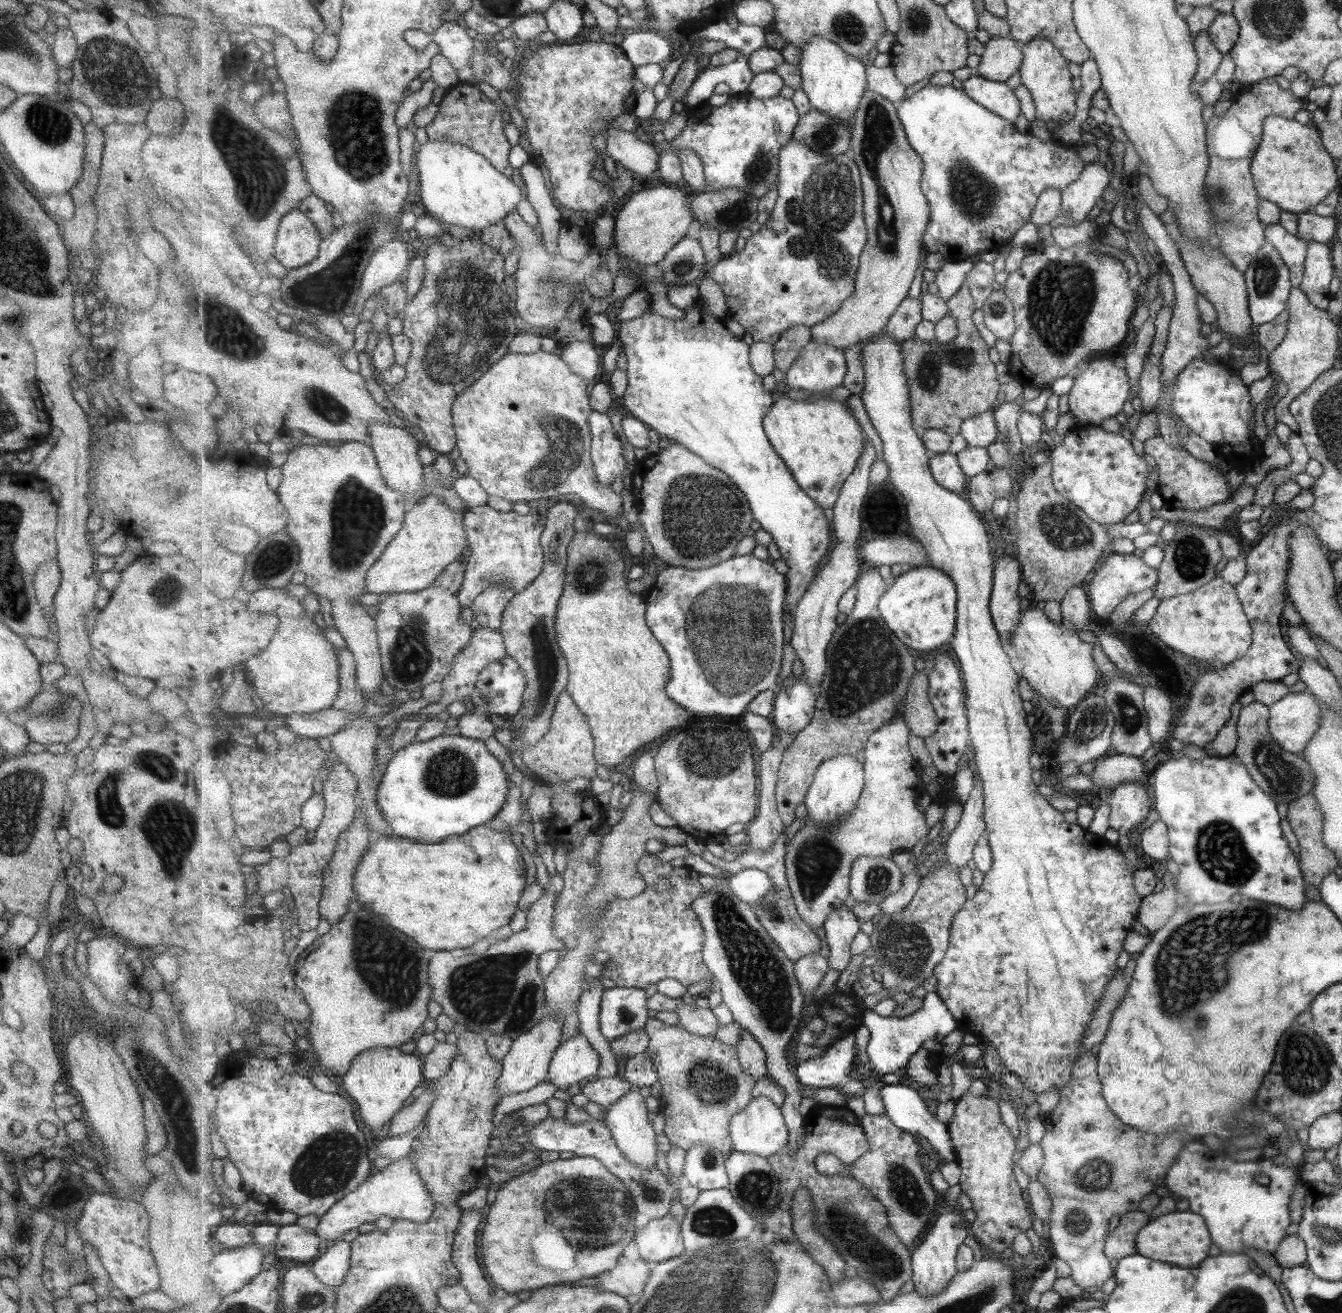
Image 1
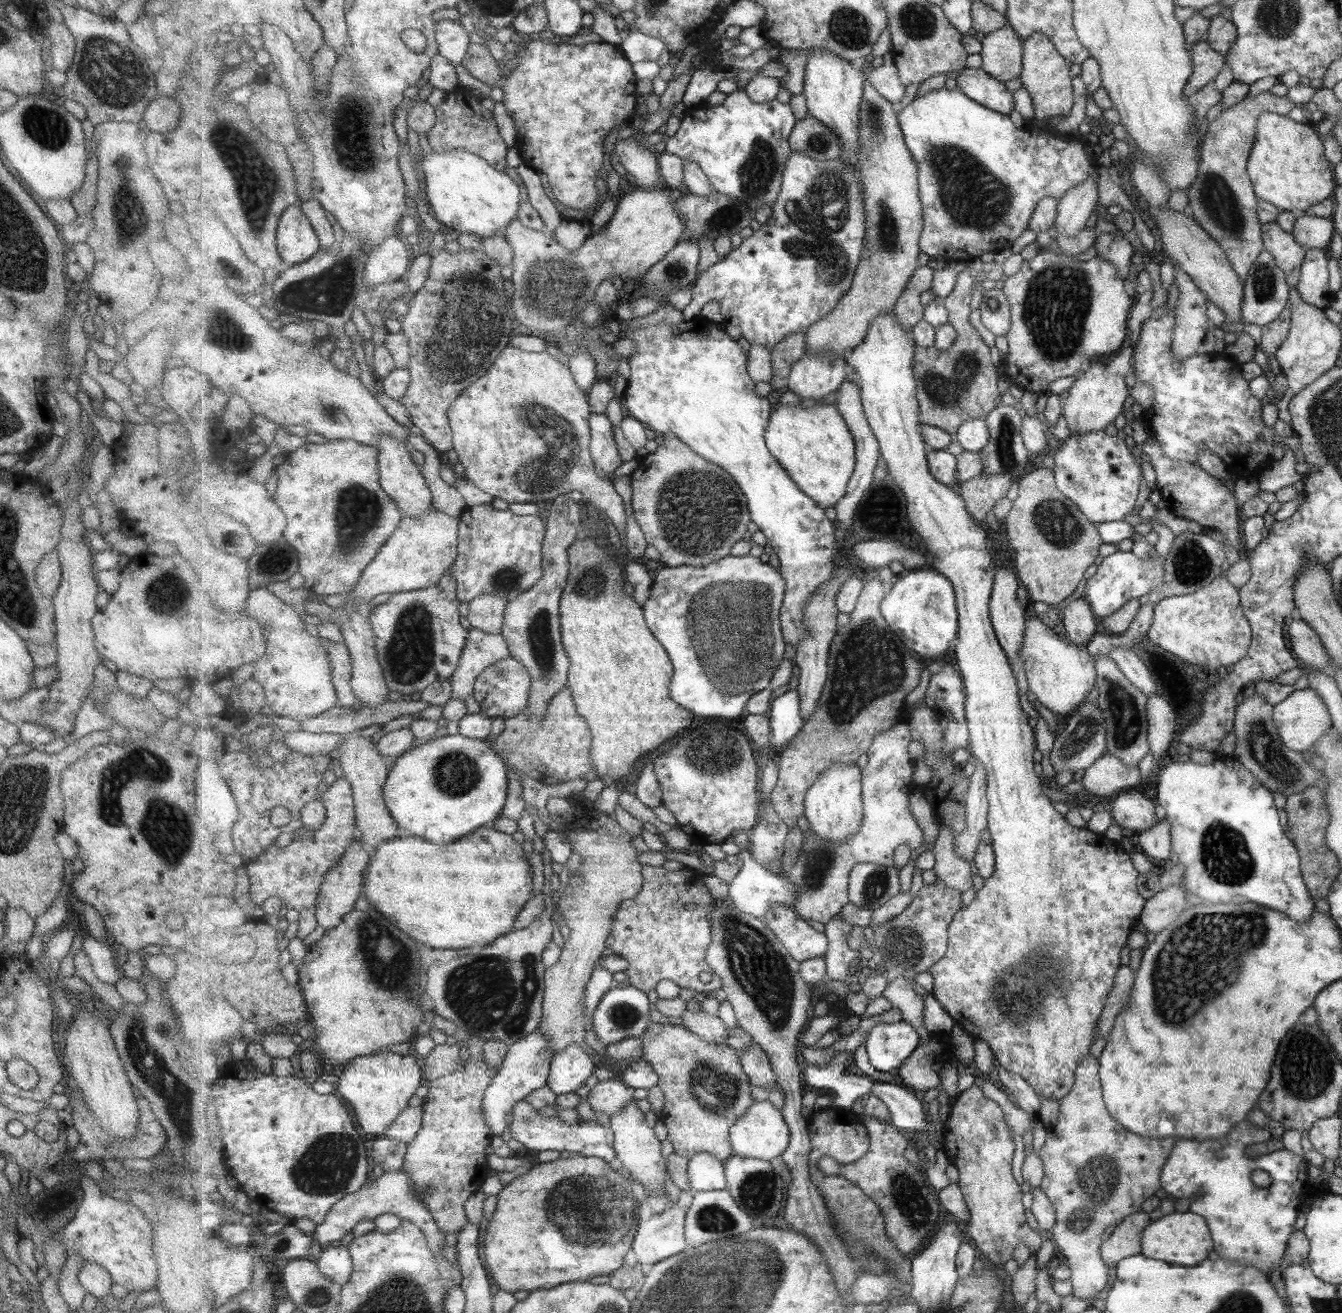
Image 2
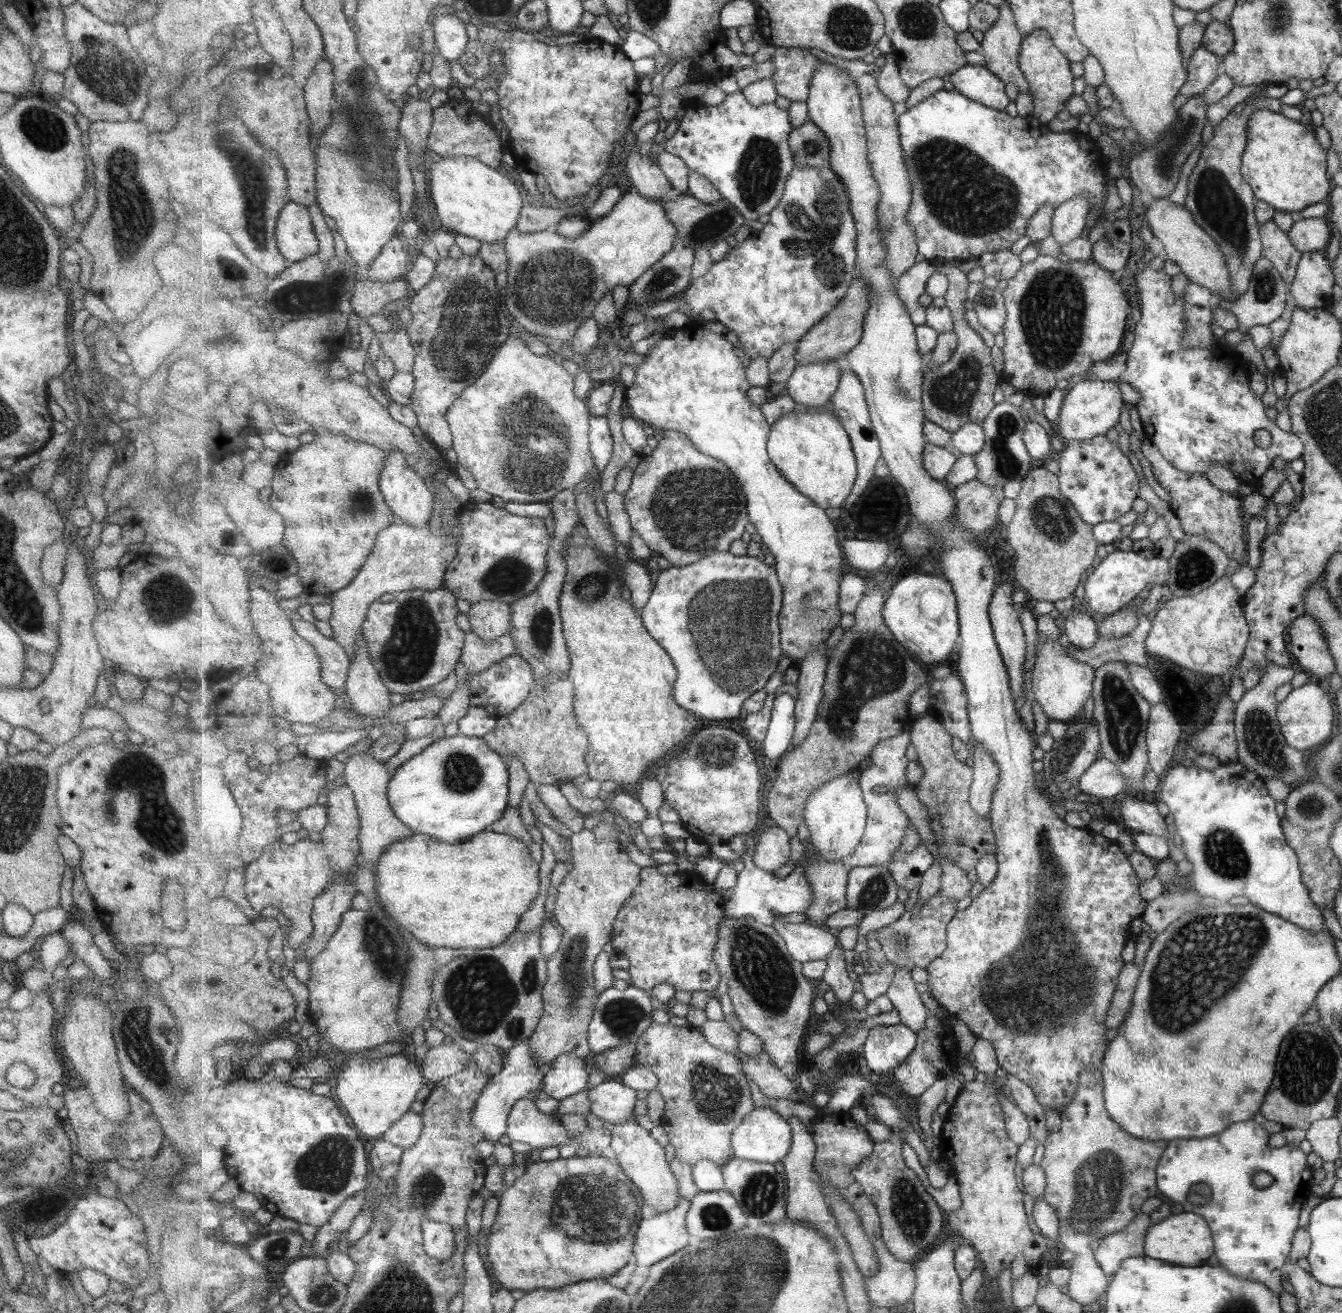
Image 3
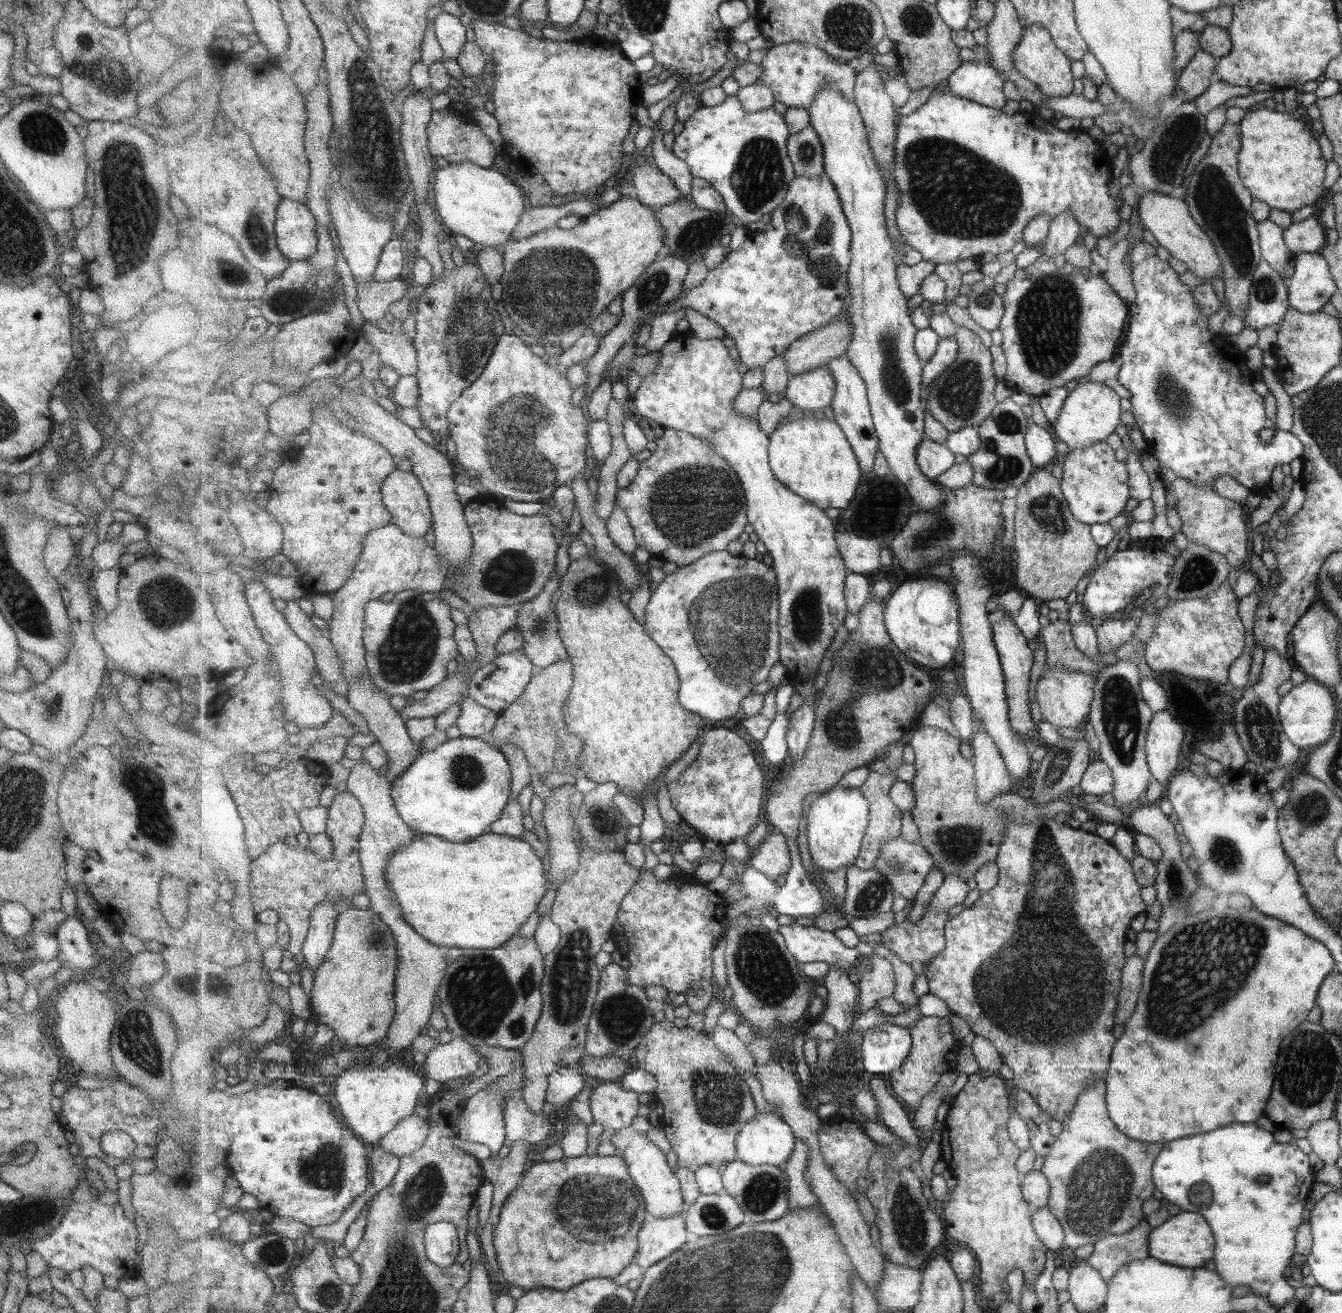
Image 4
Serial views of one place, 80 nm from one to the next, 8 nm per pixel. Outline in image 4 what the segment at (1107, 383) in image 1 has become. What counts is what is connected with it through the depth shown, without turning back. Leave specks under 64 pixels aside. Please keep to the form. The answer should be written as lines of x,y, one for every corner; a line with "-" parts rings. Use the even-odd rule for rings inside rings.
1083,382
1068,392
1059,414
1052,424
1050,431
1057,440
1061,440
1069,449
1093,446
1113,434
1119,424
1119,398
1117,394
1103,383

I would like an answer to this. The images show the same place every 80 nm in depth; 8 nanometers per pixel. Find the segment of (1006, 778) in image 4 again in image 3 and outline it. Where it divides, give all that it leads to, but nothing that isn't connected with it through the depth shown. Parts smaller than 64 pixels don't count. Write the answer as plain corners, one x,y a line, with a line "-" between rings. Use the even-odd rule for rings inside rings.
972,743
974,783
971,789
973,808
978,815
986,817
992,809
995,791
1000,781
999,764
981,743

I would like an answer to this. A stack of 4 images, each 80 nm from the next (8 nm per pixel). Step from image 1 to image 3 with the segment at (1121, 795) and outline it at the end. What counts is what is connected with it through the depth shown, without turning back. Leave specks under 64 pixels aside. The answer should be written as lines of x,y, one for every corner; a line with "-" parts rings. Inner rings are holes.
1131,796
1125,797
1119,805
1119,814
1121,814
1121,822
1127,828
1139,833
1160,835
1167,839
1169,845
1172,844
1171,834
1167,830
1163,816
1157,812
1153,804
1147,804
1147,800
1139,802
1139,800
1131,800

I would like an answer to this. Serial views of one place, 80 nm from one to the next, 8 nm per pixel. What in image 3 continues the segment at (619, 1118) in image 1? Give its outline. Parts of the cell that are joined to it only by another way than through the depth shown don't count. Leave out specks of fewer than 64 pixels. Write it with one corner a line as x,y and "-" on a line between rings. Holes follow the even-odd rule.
635,1116
627,1122
617,1124
613,1127
612,1144
618,1163
623,1167
625,1174
632,1178
632,1181
640,1188
645,1203
659,1212
673,1210
682,1199
680,1193
680,1182
673,1172
672,1166
667,1162
665,1148
651,1136
651,1132
641,1127

